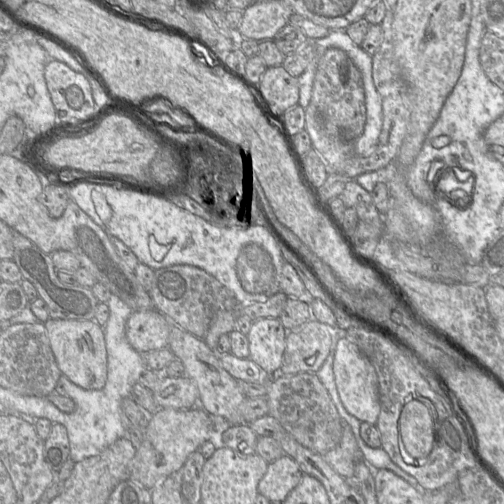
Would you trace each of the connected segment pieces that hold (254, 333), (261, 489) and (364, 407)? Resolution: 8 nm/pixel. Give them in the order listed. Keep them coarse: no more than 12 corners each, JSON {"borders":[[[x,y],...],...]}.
{"borders":[[[278,318],[256,319],[248,359],[276,376],[286,331]],[[287,455],[269,463],[258,494],[281,502],[302,473]],[[346,337],[332,368],[346,411],[375,425],[377,376]]]}

